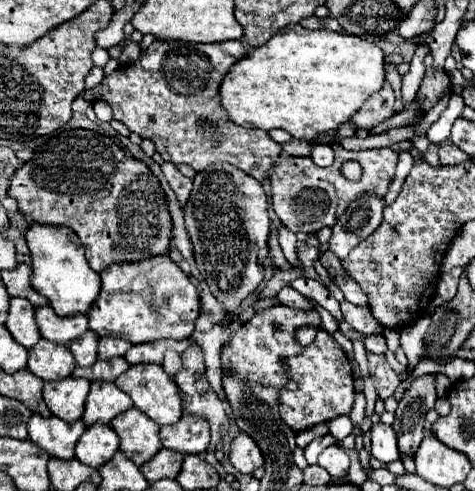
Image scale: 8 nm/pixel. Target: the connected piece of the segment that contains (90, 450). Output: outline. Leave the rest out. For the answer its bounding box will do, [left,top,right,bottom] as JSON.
[76,423,118,469]

